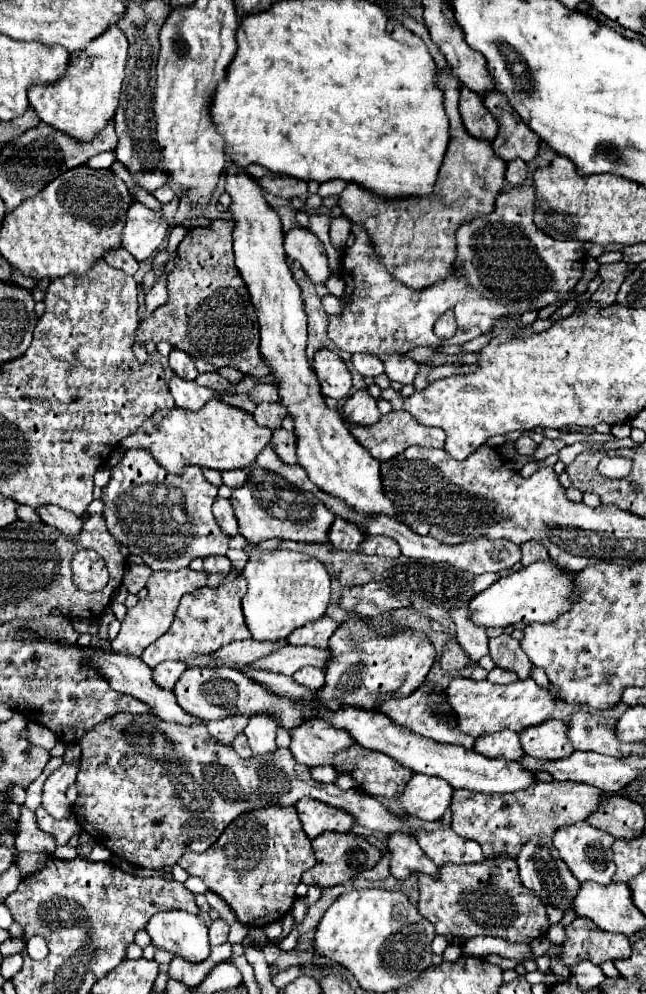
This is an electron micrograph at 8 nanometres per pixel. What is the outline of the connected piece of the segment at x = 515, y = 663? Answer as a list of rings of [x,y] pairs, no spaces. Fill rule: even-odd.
[[[501,634],[497,638],[491,638],[489,640],[489,654],[499,668],[513,670],[513,672],[517,672],[519,678],[525,678],[531,672],[529,658],[521,650],[519,640],[515,640],[511,634]]]

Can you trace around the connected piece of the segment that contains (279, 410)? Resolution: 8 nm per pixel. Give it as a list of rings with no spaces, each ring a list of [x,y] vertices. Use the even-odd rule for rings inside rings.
[[[261,402],[261,404],[257,404],[253,416],[255,416],[257,424],[269,426],[271,430],[275,430],[281,426],[283,418],[287,416],[287,408],[281,402]]]

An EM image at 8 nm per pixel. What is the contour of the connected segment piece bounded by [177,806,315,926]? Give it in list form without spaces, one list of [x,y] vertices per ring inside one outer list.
[[[263,806],[251,812],[243,812],[239,818],[235,818],[217,838],[217,842],[203,854],[185,852],[177,864],[181,864],[181,868],[185,868],[191,876],[199,876],[211,892],[219,894],[231,906],[241,924],[267,926],[291,910],[295,902],[295,888],[301,882],[301,874],[315,864],[315,854],[311,840],[301,828],[295,806]]]

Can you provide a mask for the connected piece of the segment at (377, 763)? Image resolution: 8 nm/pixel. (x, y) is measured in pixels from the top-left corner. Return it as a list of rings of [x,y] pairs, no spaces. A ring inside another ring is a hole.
[[[357,742],[351,744],[347,750],[337,752],[333,766],[341,766],[345,762],[351,762],[355,766],[351,770],[355,788],[375,798],[397,798],[399,788],[403,790],[413,776],[409,768],[397,764],[393,758],[381,752],[365,750]]]

